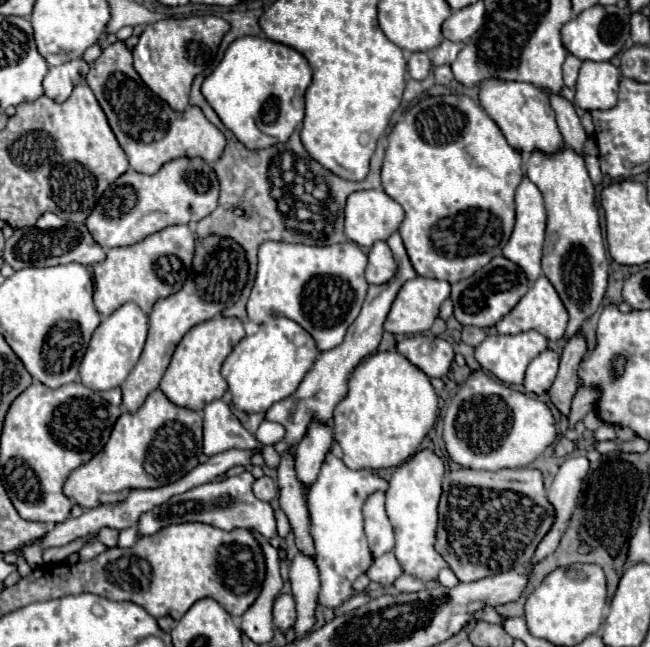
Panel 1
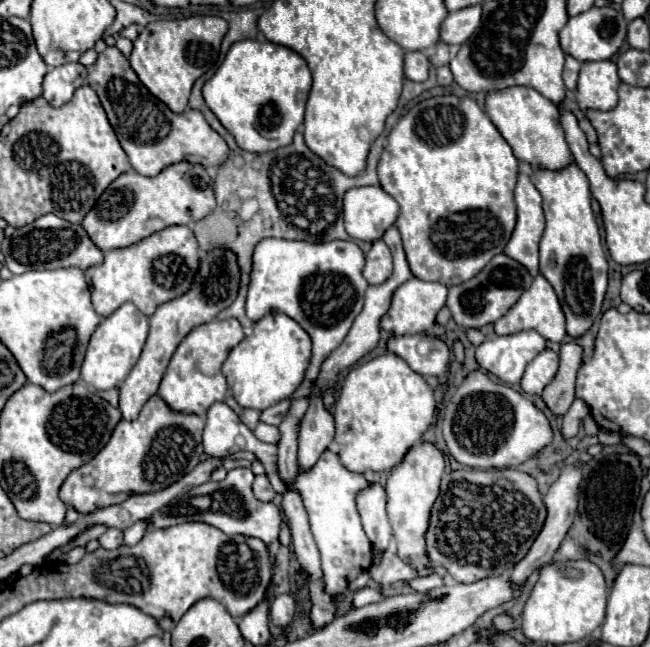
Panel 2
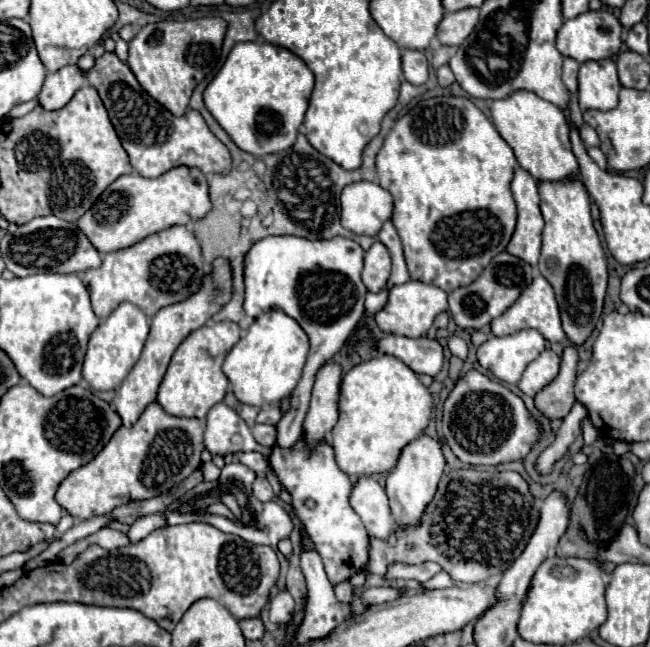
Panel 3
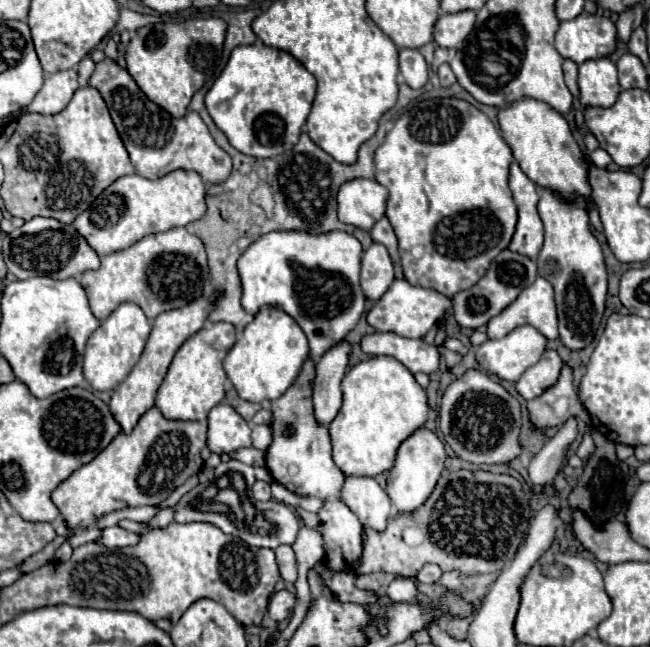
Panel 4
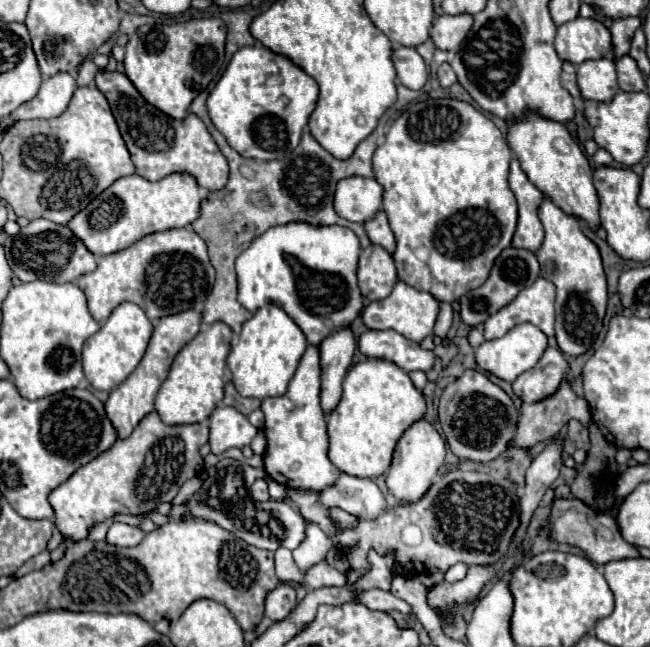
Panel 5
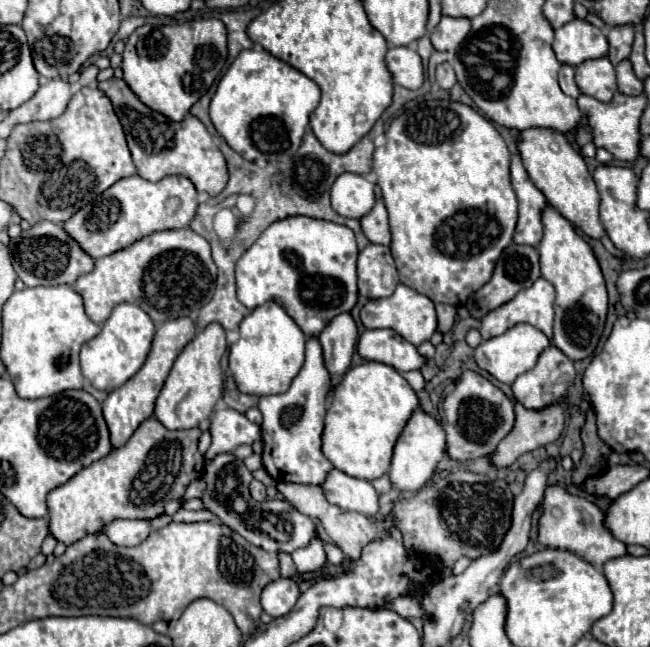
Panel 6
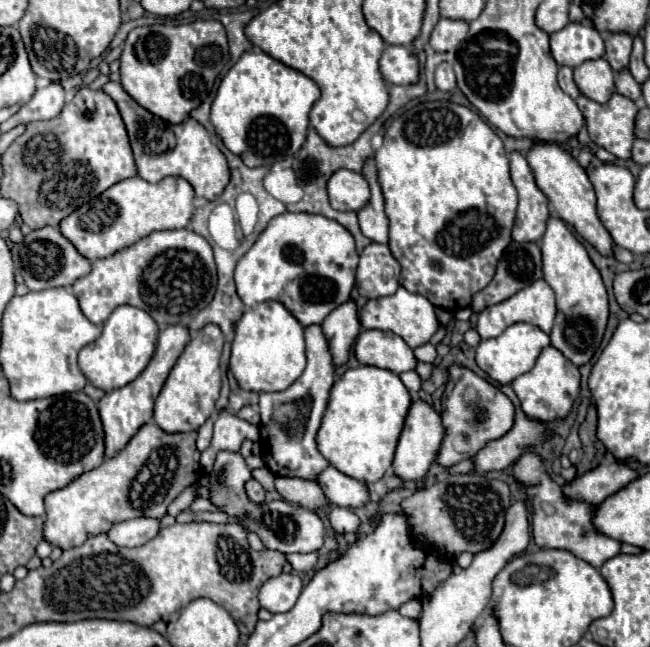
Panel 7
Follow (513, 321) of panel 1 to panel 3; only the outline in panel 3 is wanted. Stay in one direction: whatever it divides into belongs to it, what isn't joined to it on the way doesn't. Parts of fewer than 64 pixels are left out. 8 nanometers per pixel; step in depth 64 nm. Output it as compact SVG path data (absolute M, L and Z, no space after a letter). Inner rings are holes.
M544 276L534 278L534 282L522 292L522 296L496 320L492 320L492 334L494 336L508 336L514 334L518 330L528 330L534 328L538 330L548 342L562 342L566 338L564 330L562 330L562 320L560 320L560 310L554 298L554 290L550 286L550 282Z

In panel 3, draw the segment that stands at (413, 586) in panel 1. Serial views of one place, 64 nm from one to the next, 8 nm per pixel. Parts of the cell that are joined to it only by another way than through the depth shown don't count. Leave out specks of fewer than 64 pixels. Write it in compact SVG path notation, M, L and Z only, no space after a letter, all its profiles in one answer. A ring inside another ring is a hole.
M442 570L440 574L436 574L436 576L432 576L430 580L422 582L422 586L424 586L426 590L434 590L434 588L448 588L448 586L454 586L454 582L452 582L452 578Z

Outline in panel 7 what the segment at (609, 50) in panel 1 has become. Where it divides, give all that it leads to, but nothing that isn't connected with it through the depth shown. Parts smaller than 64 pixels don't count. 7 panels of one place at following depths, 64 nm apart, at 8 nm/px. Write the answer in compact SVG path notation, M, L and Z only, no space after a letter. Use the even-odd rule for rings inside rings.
M570 22L550 36L550 50L560 66L576 68L586 60L604 56L604 40L594 26Z

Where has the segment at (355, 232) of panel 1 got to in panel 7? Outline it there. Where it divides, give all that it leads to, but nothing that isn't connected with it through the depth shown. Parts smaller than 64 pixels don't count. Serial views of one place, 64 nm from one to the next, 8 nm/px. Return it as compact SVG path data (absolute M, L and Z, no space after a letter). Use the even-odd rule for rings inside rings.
M352 170L334 172L328 182L330 204L340 212L358 212L370 202L368 180Z

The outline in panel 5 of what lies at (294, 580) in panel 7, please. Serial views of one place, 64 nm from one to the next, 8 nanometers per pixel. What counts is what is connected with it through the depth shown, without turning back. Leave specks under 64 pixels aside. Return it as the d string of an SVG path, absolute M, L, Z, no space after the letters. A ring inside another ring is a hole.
M288 584L276 586L266 598L266 616L272 622L284 620L296 606L296 590Z

